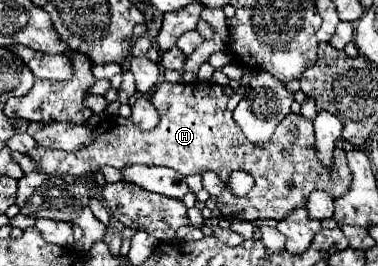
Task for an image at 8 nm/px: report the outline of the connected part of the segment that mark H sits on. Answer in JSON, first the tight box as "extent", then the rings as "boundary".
{"extent":[28,81,352,221],"boundary":[[[160,81],[150,101],[160,113],[160,125],[152,131],[140,130],[131,119],[122,119],[116,115],[106,115],[102,123],[94,129],[94,141],[88,147],[82,147],[72,153],[52,151],[36,147],[28,157],[36,163],[40,173],[48,175],[74,175],[76,179],[88,177],[90,173],[100,171],[104,165],[126,169],[130,165],[148,165],[148,167],[170,167],[182,175],[214,171],[220,181],[226,185],[232,171],[246,171],[254,177],[256,185],[246,197],[234,197],[228,187],[216,197],[216,207],[224,217],[236,217],[242,221],[258,219],[276,219],[282,221],[284,215],[292,213],[298,207],[306,205],[308,195],[314,189],[326,191],[332,197],[342,197],[348,191],[352,175],[348,173],[346,153],[342,141],[336,143],[334,167],[324,169],[314,151],[314,129],[312,121],[302,115],[290,113],[276,129],[274,137],[264,145],[252,145],[240,127],[232,119],[232,113],[226,109],[232,89],[210,83],[210,81],[178,81],[168,83]]]}

